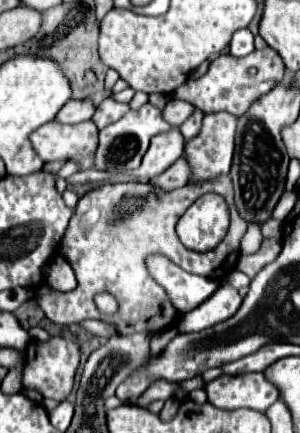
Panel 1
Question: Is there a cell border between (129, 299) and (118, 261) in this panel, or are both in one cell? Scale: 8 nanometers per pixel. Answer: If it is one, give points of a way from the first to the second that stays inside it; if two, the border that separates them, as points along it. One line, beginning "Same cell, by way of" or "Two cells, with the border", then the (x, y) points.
Same cell, by way of (128, 280)

